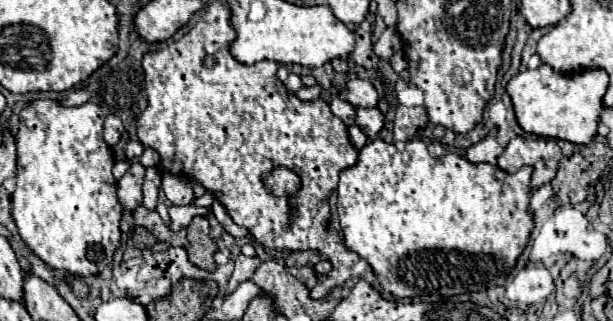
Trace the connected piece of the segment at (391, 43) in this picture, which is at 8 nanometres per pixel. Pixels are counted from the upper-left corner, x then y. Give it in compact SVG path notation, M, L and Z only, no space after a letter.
M388 28L380 38L378 42L374 44L374 54L382 60L390 60L390 56L394 52L402 50L402 40L400 40L400 34L396 28Z

